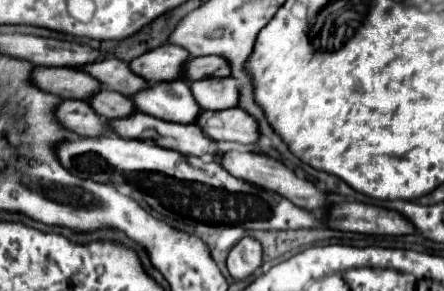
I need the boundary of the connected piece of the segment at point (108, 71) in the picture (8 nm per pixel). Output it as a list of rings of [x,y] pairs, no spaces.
[[[112,57],[104,59],[104,61],[98,61],[98,63],[86,63],[86,65],[76,67],[76,69],[88,73],[90,77],[94,75],[94,79],[100,81],[100,85],[104,89],[118,91],[126,97],[134,95],[136,91],[140,91],[148,85],[142,77],[138,77],[130,71],[128,63],[124,63],[120,59],[112,59]]]

